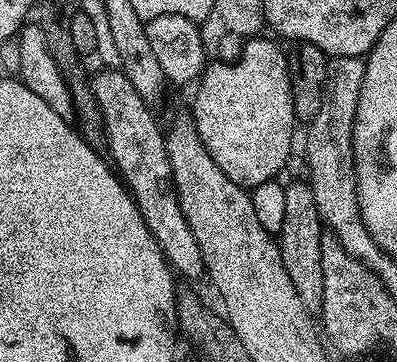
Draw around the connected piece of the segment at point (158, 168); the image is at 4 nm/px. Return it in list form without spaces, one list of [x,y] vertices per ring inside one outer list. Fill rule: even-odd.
[[[121,68],[106,69],[103,73],[94,73],[92,84],[96,103],[102,112],[102,128],[106,145],[110,148],[109,160],[113,168],[120,174],[123,182],[130,190],[130,196],[138,205],[138,212],[146,226],[152,231],[156,243],[170,263],[171,270],[183,273],[186,277],[202,277],[204,266],[200,253],[200,243],[196,243],[196,235],[184,217],[184,211],[178,202],[178,193],[174,189],[174,175],[163,126],[158,126],[156,118],[150,114],[151,106],[128,83]]]

